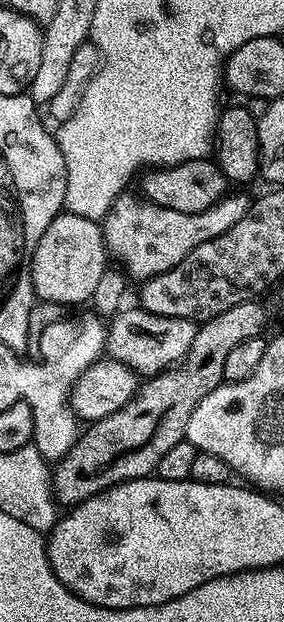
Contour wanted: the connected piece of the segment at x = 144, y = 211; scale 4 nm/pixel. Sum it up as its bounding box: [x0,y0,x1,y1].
[102,191,250,279]

